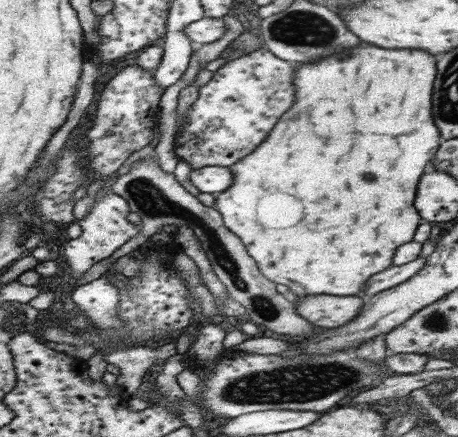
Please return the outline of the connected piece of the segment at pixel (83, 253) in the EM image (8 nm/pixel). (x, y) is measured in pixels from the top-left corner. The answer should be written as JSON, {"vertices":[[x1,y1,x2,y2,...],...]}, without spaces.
{"vertices":[[99,189,94,195,94,204,89,213,78,220,82,228,82,234,65,243,64,256,70,266,70,281,80,280,96,262,110,258,113,252,122,248,128,240,138,236,142,232,142,224,132,224,128,220,131,209,128,201,122,195,112,192,109,189]]}

